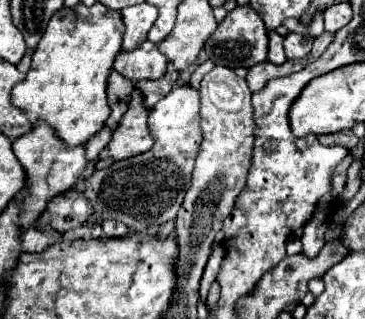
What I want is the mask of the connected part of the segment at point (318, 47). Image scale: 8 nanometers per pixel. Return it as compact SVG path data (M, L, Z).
M325 32L325 34L319 36L319 38L315 38L315 42L313 42L313 50L309 52L309 58L307 58L307 60L311 60L311 58L319 58L319 56L325 52L325 48L331 44L331 40L333 40L333 34L329 34L329 32Z

